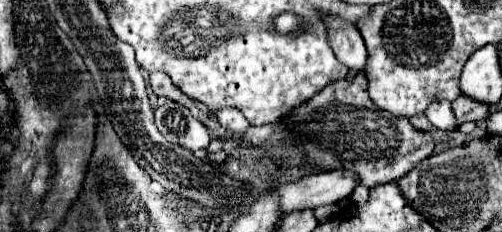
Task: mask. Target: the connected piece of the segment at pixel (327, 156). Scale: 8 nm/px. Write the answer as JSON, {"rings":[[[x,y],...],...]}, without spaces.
{"rings":[[[163,71],[151,73],[149,83],[155,95],[167,97],[167,99],[173,99],[185,105],[193,113],[193,117],[199,119],[217,139],[233,139],[247,147],[269,147],[271,149],[273,135],[287,129],[291,135],[299,139],[299,149],[305,151],[305,167],[319,169],[319,171],[337,169],[337,167],[351,169],[357,175],[359,183],[365,187],[377,187],[383,183],[397,181],[401,175],[411,171],[421,159],[429,157],[435,149],[435,139],[431,133],[415,129],[409,123],[409,119],[393,117],[391,113],[375,107],[375,103],[369,99],[367,79],[363,73],[357,75],[353,81],[341,79],[341,81],[331,83],[307,103],[291,109],[291,113],[283,119],[283,123],[249,127],[243,133],[233,133],[221,127],[215,113],[209,111],[205,103],[199,103],[197,99],[191,99],[183,95],[179,89],[175,89],[167,73]]]}

